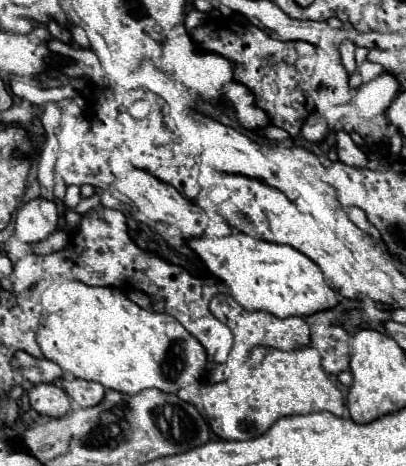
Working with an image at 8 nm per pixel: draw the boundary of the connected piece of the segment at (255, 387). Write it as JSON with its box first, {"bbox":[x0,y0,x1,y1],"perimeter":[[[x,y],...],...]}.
{"bbox":[202,347,346,439],"perimeter":[[[256,347],[246,365],[236,367],[222,383],[204,385],[202,393],[204,411],[210,419],[212,431],[220,439],[252,439],[262,435],[282,415],[330,411],[336,417],[344,417],[346,413],[342,391],[322,369],[314,347],[294,351]]]}

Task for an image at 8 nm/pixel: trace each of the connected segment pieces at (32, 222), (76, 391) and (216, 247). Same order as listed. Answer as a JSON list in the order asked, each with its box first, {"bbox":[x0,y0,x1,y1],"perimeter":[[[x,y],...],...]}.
[{"bbox":[16,199,58,245],"perimeter":[[[46,199],[30,201],[16,215],[16,237],[28,245],[40,243],[56,231],[58,221],[56,203]]]},{"bbox":[62,379,106,407],"perimeter":[[[72,379],[72,381],[62,381],[62,383],[64,383],[66,393],[70,395],[70,399],[76,401],[80,407],[94,407],[106,395],[106,389],[102,385],[98,385],[96,381]]]},{"bbox":[190,231,340,317],"perimeter":[[[236,231],[228,237],[194,239],[190,241],[190,247],[244,309],[264,309],[278,317],[310,317],[334,309],[340,303],[340,297],[330,289],[318,265],[290,245]]]}]

